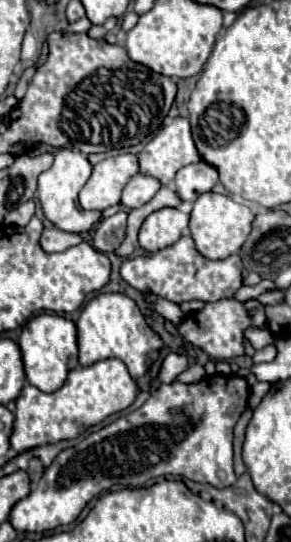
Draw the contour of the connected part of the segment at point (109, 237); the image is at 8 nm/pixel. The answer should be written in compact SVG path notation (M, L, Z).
M118 211L116 215L100 223L92 239L92 245L102 253L112 253L122 243L124 233L126 233L126 211Z

